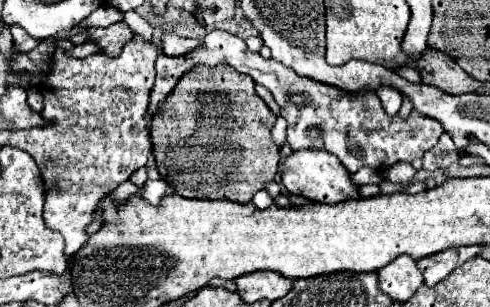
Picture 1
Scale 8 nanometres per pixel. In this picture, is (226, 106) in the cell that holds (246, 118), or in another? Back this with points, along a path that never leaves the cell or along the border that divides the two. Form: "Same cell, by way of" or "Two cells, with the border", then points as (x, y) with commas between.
Same cell, by way of (238, 107)

